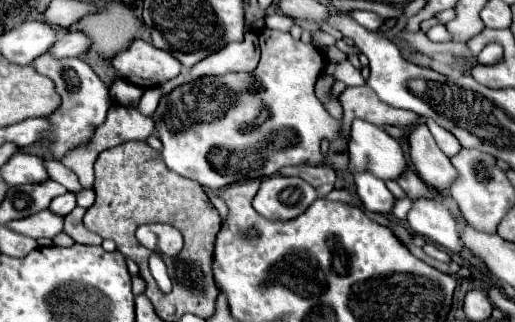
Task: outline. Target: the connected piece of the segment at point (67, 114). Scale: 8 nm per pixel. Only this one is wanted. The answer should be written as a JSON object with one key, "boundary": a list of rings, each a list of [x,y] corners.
{"boundary":[[[40,55],[32,61],[32,67],[44,75],[50,77],[56,83],[56,93],[60,95],[62,103],[60,107],[50,115],[52,119],[52,131],[44,135],[44,143],[48,145],[48,151],[54,159],[62,159],[66,151],[76,149],[84,143],[88,143],[96,131],[106,119],[106,113],[110,109],[110,95],[108,87],[102,83],[102,79],[78,57],[72,59],[52,59],[50,55]]]}

